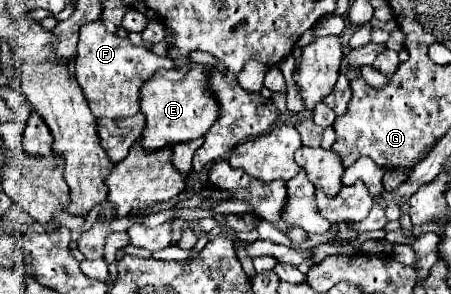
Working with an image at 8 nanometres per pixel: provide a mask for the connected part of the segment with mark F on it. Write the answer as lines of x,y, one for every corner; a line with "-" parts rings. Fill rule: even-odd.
100,20
80,28
76,80
96,118
126,118
138,114
140,88
158,68
174,68
174,62
168,56
136,48
127,37
121,38
108,32

